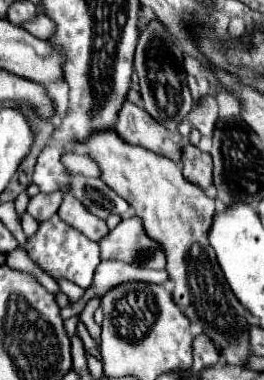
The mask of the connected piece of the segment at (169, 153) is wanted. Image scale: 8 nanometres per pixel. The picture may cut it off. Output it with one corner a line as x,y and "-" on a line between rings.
125,100
119,112
115,132
121,134
121,138
131,146
141,146
177,164
181,162
181,152
185,146
183,136
179,132
165,130
165,126
157,124
149,114
145,114
143,108
131,104
129,100

